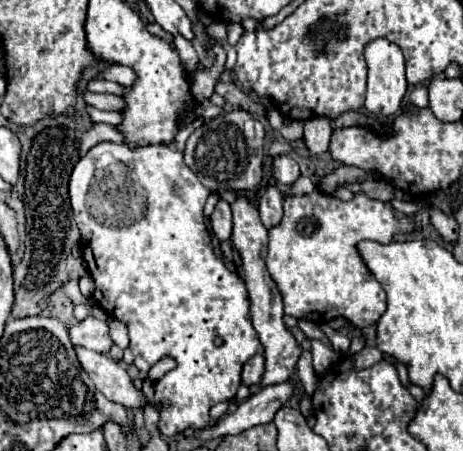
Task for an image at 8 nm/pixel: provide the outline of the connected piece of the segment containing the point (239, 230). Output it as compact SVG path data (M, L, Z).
M240 196L232 206L232 216L234 216L234 230L232 230L232 244L238 248L242 256L242 266L244 266L244 282L250 294L250 314L254 328L258 332L258 338L264 346L264 358L266 358L266 372L262 376L260 388L266 388L270 384L280 384L290 378L294 372L294 366L300 358L302 348L294 340L294 336L288 332L288 328L282 322L282 298L278 296L278 288L274 288L274 282L270 280L270 274L266 272L264 260L268 252L268 232L260 222L258 208L250 204L246 196Z

